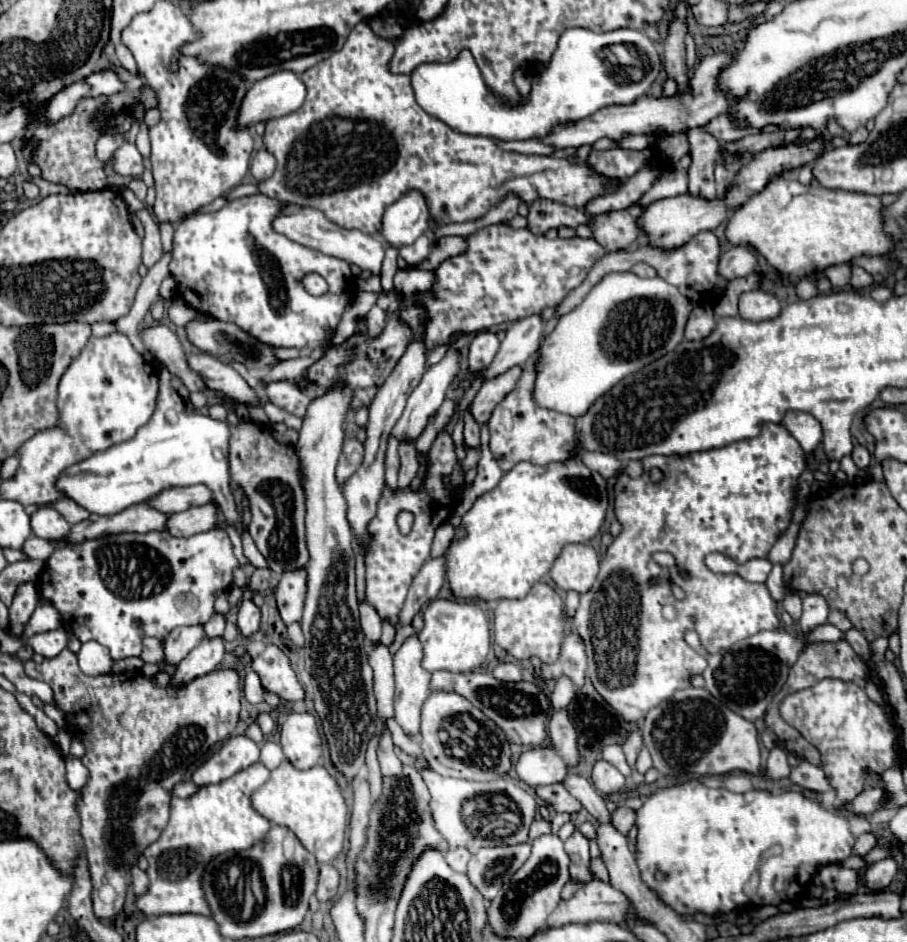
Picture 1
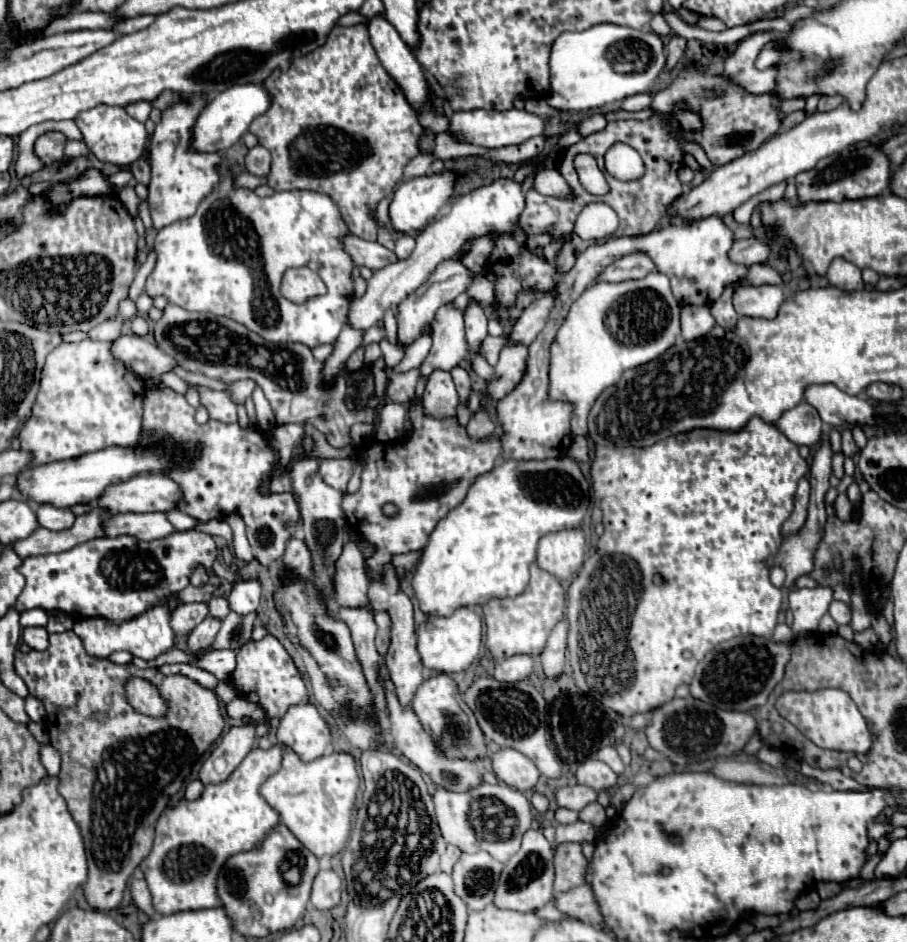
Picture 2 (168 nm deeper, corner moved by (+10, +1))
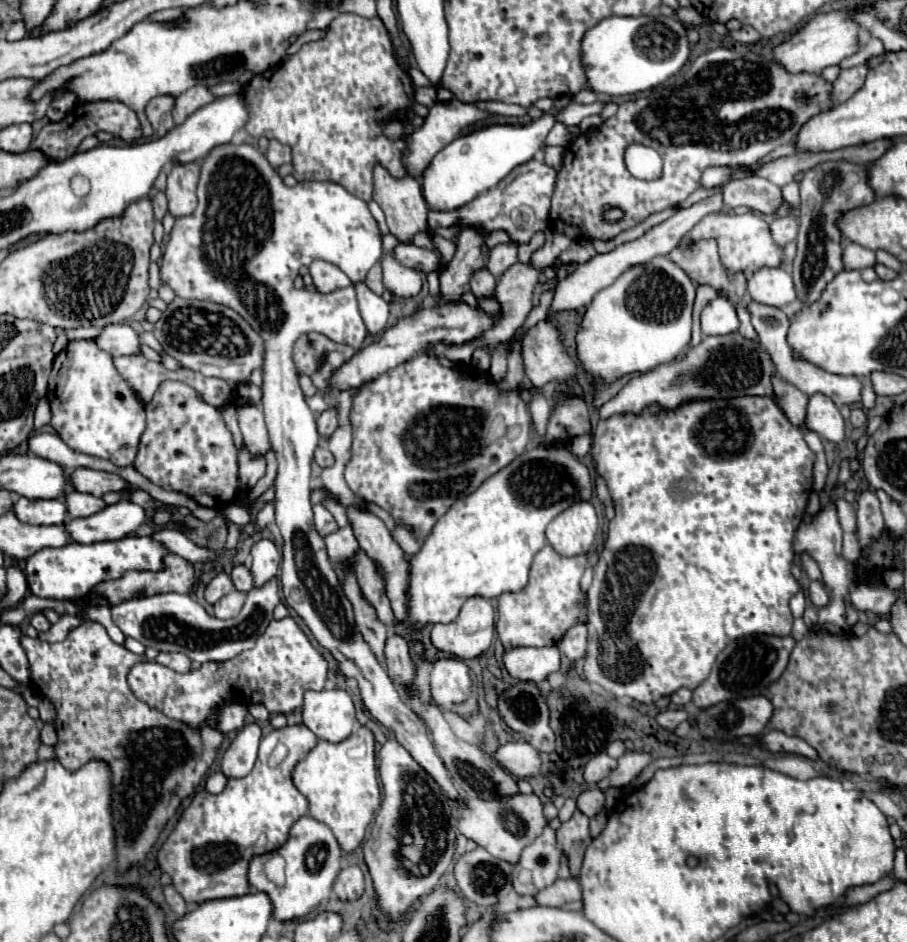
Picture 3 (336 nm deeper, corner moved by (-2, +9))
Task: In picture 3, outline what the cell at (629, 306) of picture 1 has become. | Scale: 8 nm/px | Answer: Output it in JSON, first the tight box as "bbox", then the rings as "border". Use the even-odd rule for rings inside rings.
{"bbox":[576,256,696,382],"border":[[[656,256],[646,264],[628,268],[612,286],[600,290],[586,308],[582,326],[576,334],[580,362],[594,376],[594,380],[612,382],[628,372],[648,372],[658,364],[674,360],[690,344],[694,296],[696,286],[690,276],[666,256]]]}

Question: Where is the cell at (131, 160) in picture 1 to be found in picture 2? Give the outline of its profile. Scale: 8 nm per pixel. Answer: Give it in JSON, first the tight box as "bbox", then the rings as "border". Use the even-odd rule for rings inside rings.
{"bbox":[74,104,146,168],"border":[[[100,104],[100,106],[94,106],[90,110],[80,112],[74,120],[76,120],[80,132],[84,134],[84,142],[88,144],[90,152],[102,162],[116,164],[118,168],[128,168],[144,152],[144,140],[146,140],[144,124],[140,124],[134,118],[130,118],[124,112],[124,108],[120,108],[120,106]]]}

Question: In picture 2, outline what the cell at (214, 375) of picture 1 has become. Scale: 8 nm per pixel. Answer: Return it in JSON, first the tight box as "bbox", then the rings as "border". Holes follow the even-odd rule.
{"bbox":[112,334,178,380],"border":[[[136,334],[120,336],[118,340],[114,340],[112,354],[116,354],[116,358],[120,358],[120,362],[124,362],[124,366],[128,366],[140,378],[158,380],[162,374],[178,366],[178,362],[172,356],[164,354],[158,346]]]}

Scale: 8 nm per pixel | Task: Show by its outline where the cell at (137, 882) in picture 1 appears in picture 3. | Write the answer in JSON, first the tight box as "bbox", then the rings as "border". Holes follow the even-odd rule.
{"bbox":[164,886,188,918],"border":[[[166,886],[166,888],[164,888],[164,896],[166,896],[168,906],[170,906],[170,908],[180,916],[180,918],[188,912],[188,906],[186,906],[184,898],[176,892],[176,888],[174,888],[174,886]]]}

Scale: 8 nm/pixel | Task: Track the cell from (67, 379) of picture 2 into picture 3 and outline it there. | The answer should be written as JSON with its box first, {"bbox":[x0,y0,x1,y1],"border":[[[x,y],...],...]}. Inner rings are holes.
{"bbox":[48,340,146,466],"border":[[[72,340],[54,358],[48,402],[54,430],[74,452],[104,458],[116,466],[132,466],[140,434],[146,426],[144,406],[128,382],[120,378],[112,356],[100,350],[94,340]]]}

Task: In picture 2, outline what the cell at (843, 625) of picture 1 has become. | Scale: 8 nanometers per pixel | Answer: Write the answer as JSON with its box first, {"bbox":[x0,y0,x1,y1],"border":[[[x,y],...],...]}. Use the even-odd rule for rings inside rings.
{"bbox":[828,600,850,624],"border":[[[834,600],[828,614],[834,618],[836,624],[848,624],[850,622],[850,606],[846,606],[844,602]]]}

